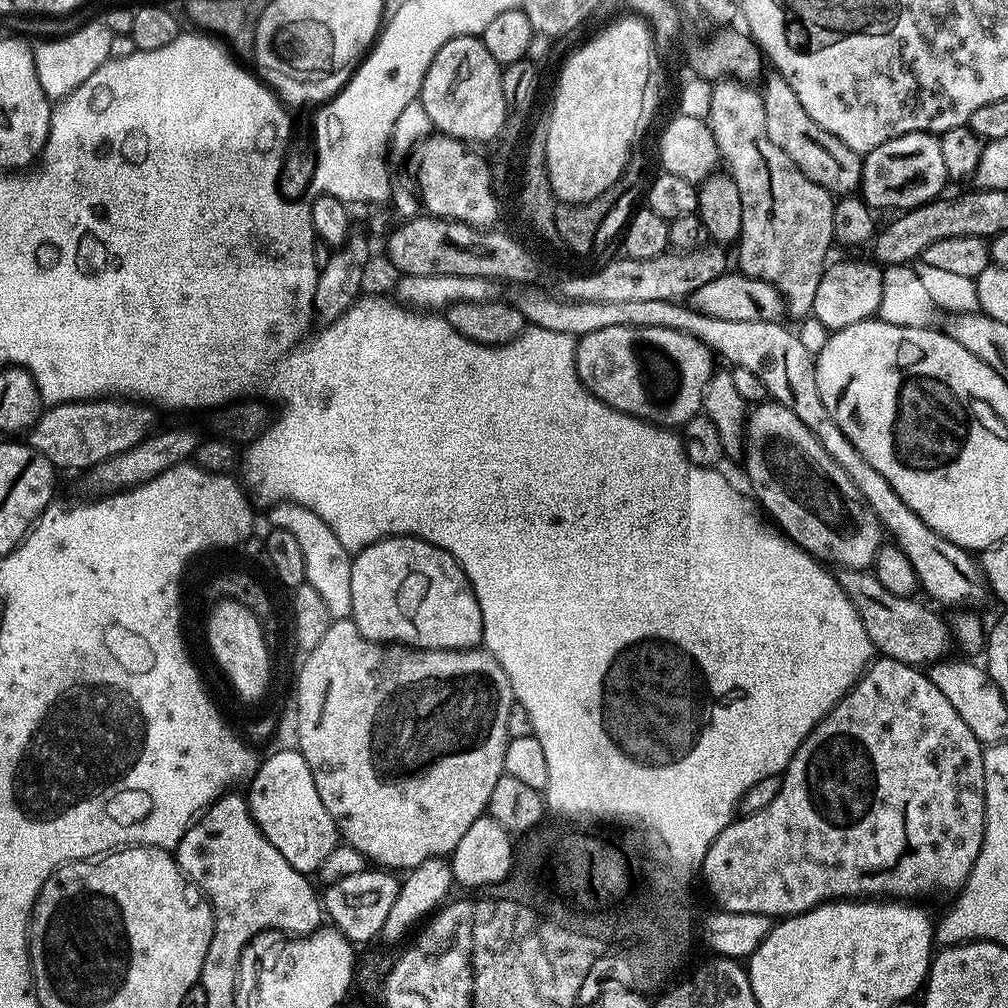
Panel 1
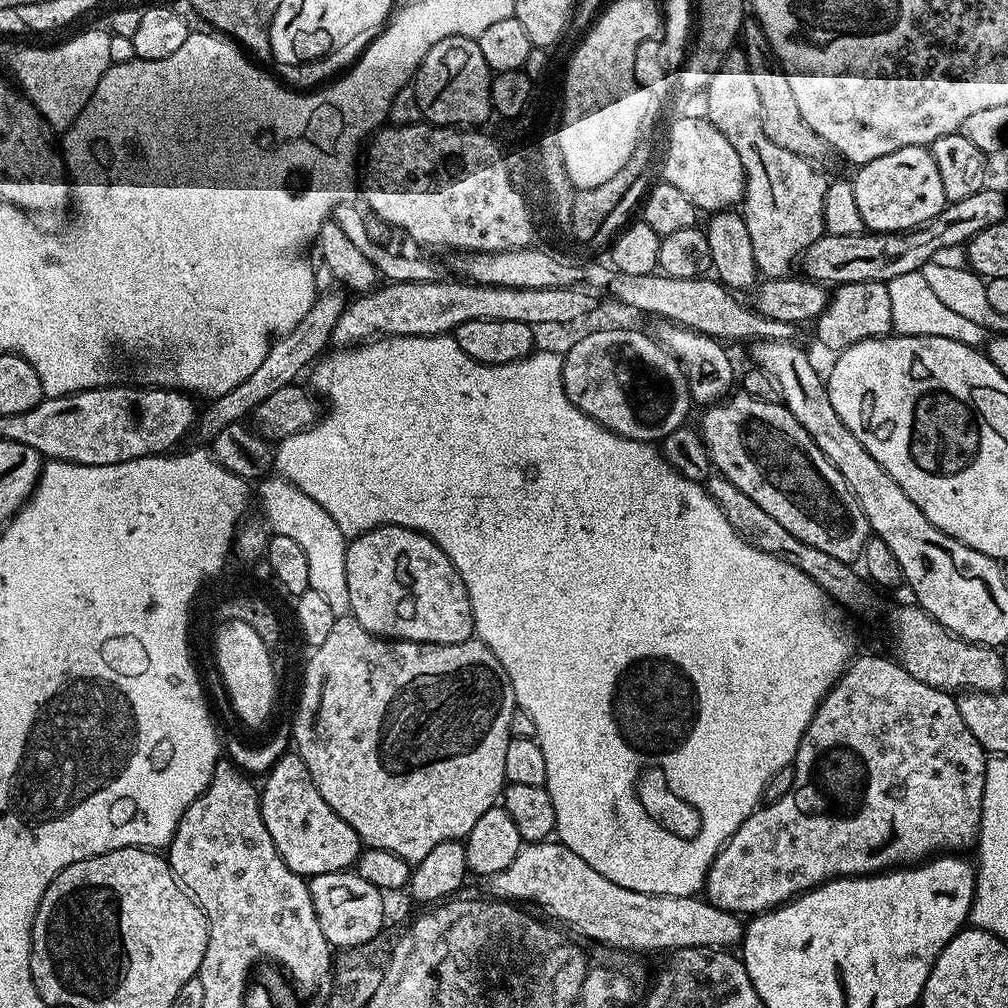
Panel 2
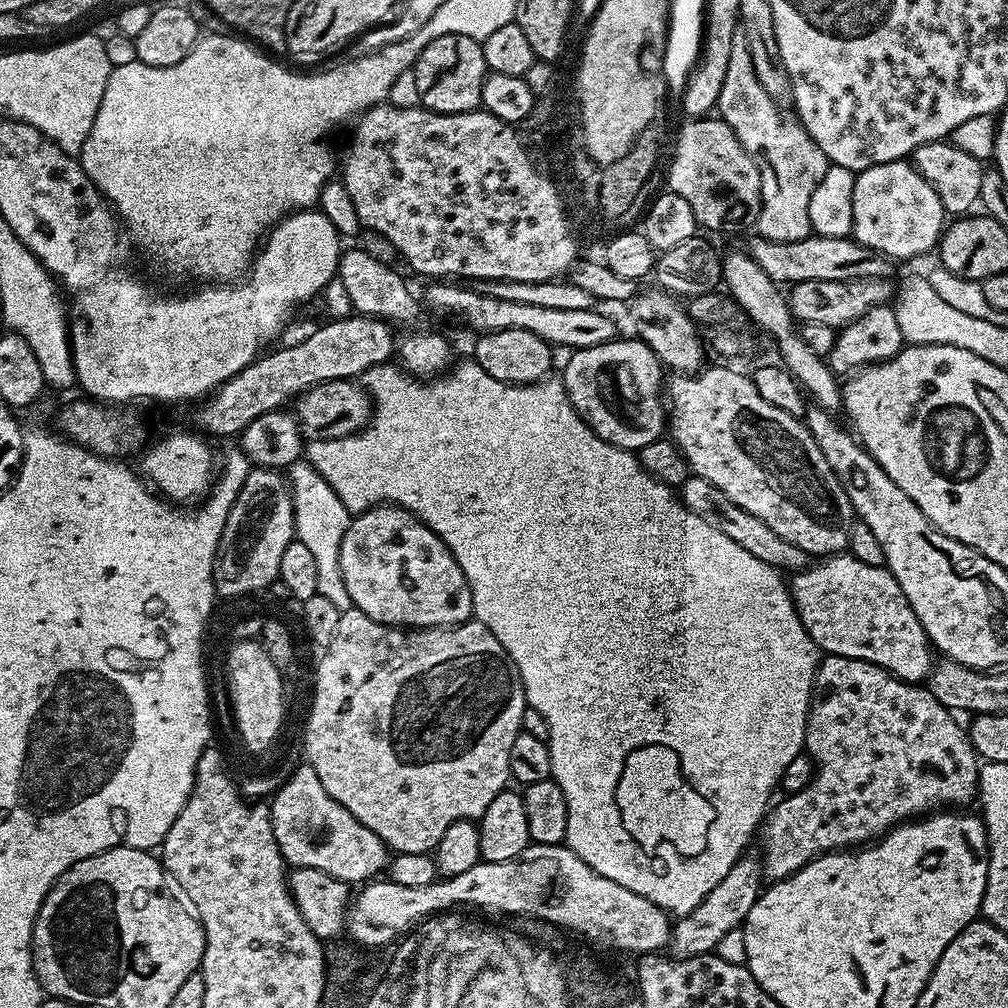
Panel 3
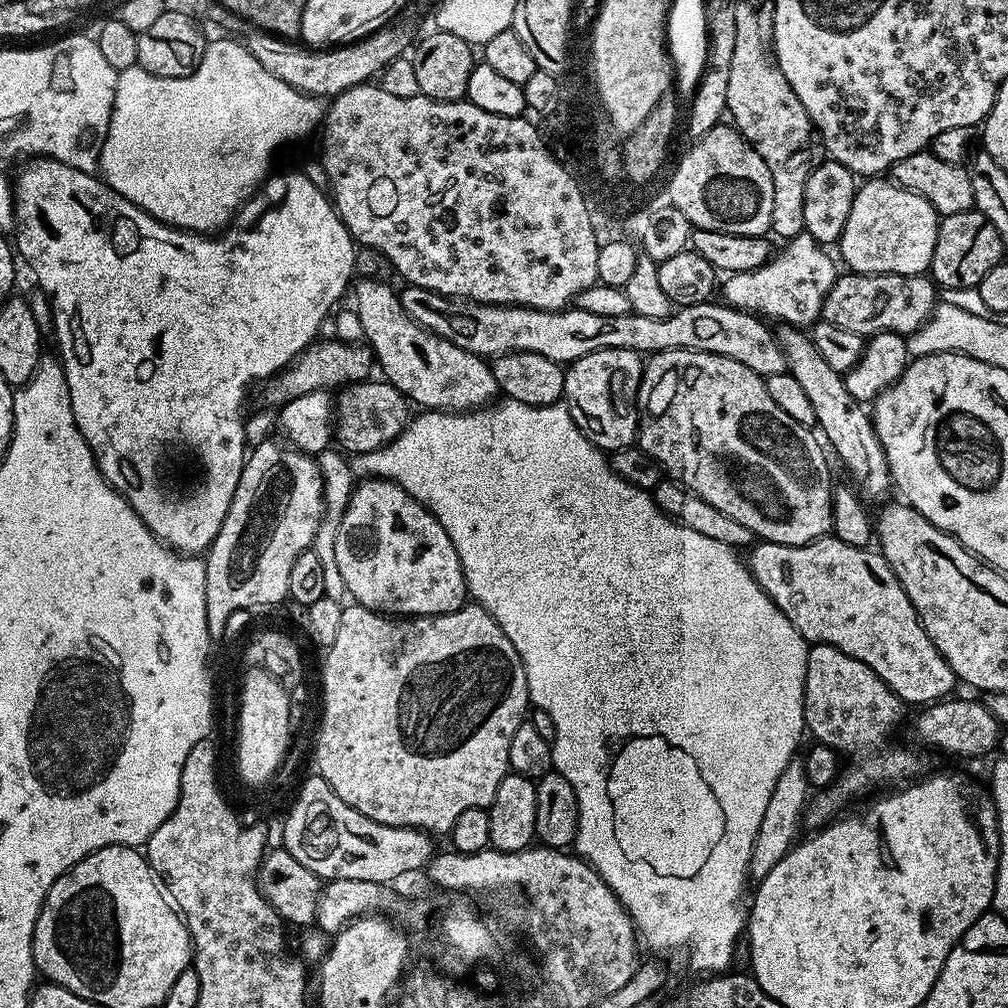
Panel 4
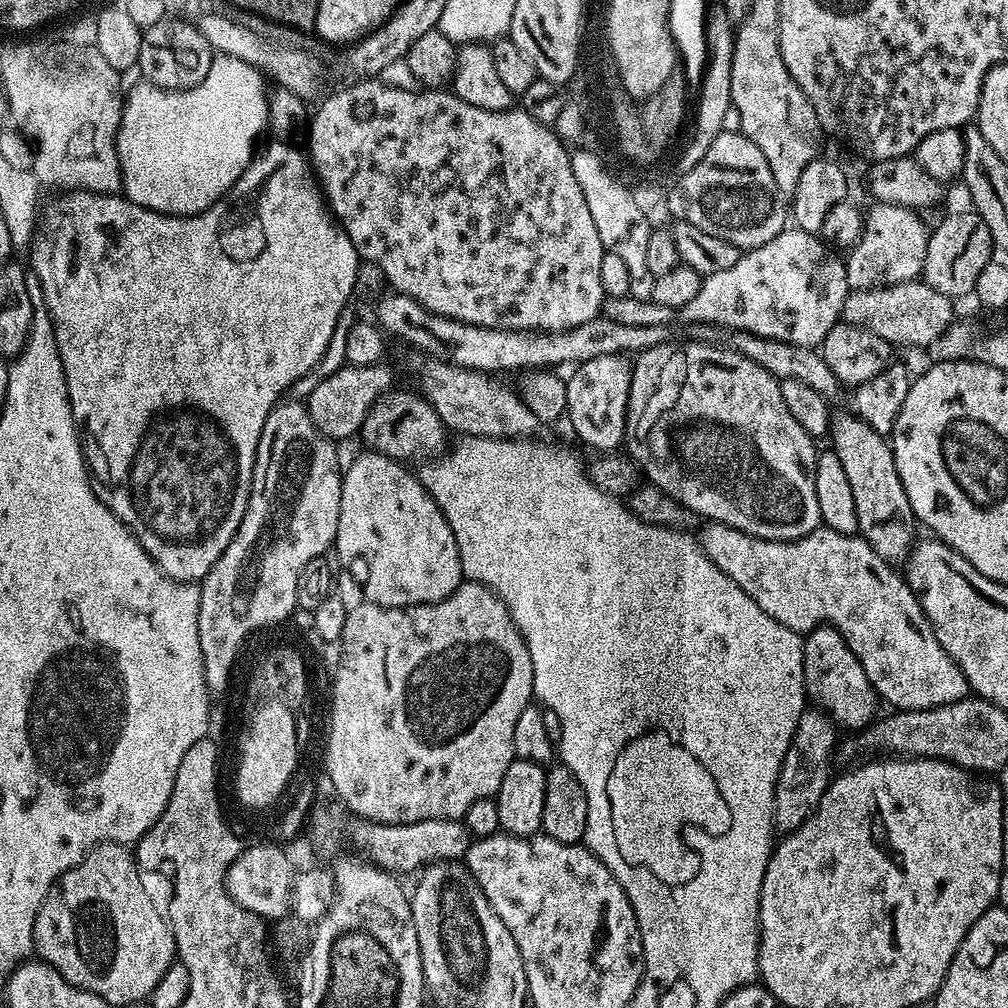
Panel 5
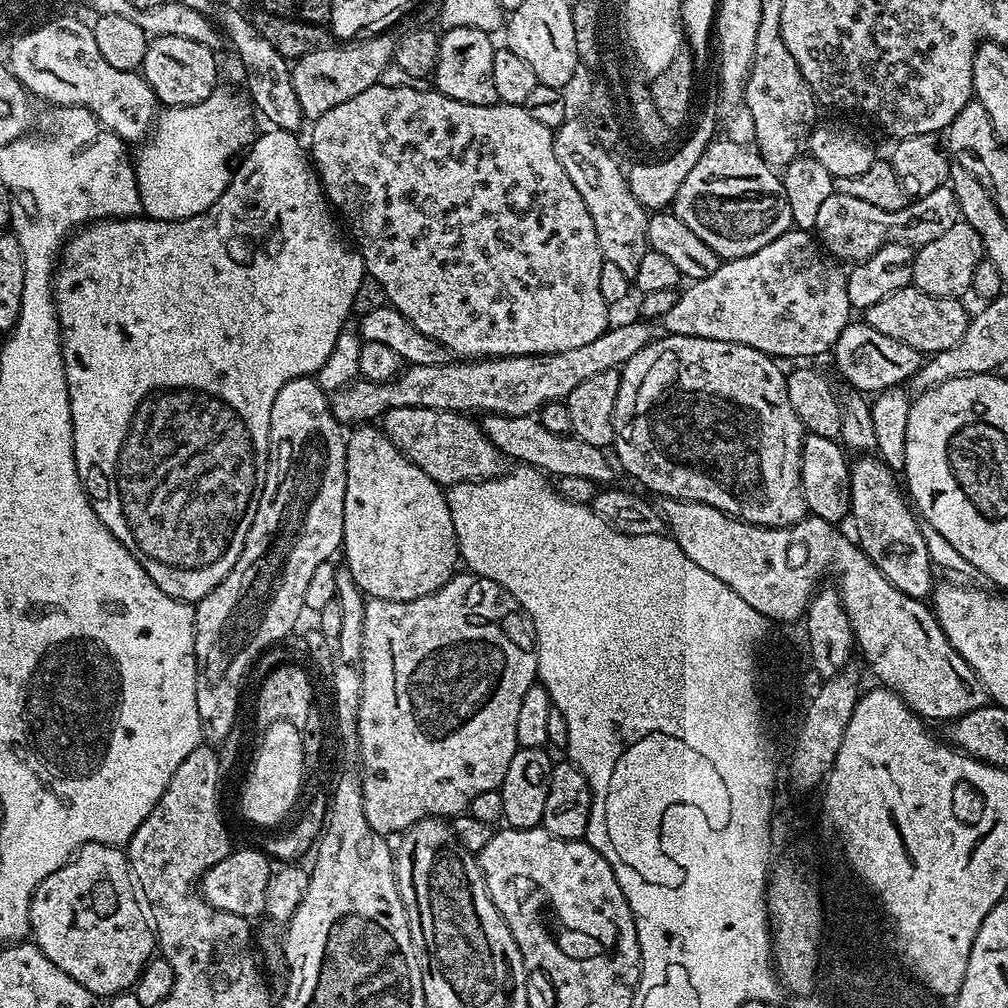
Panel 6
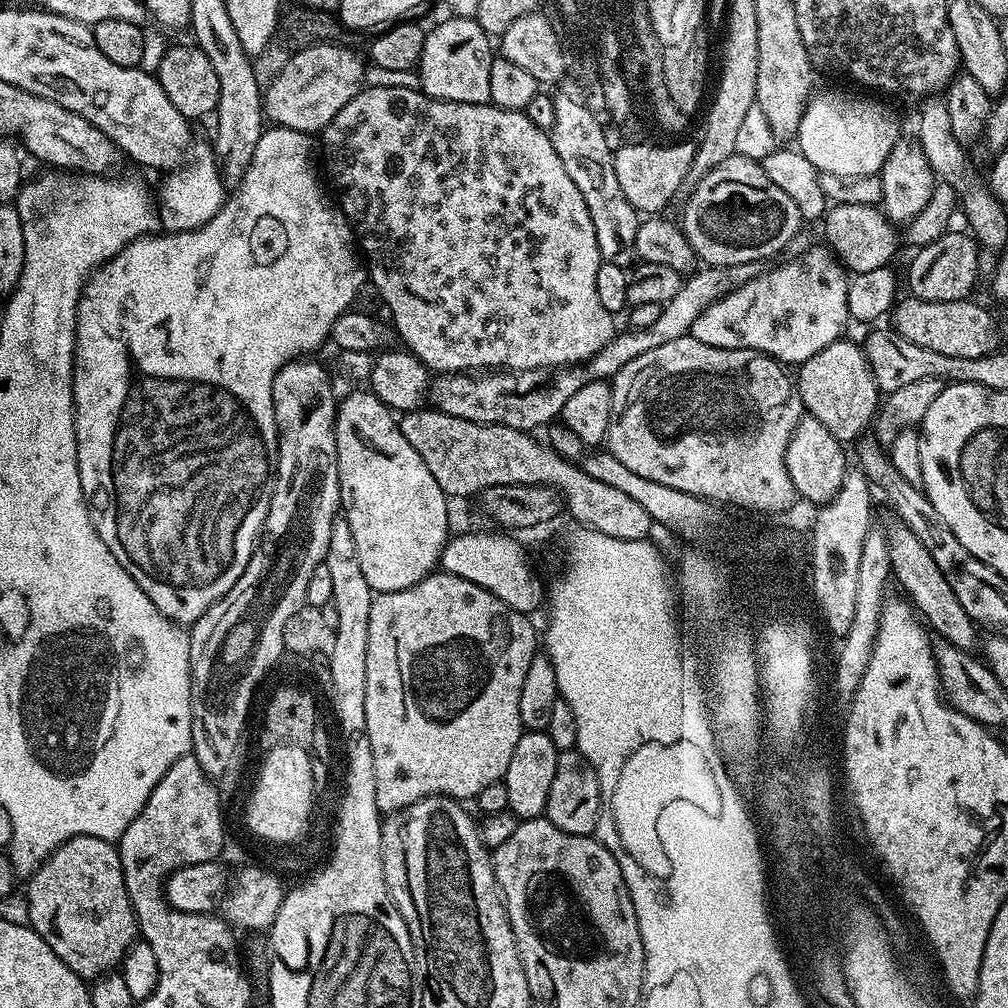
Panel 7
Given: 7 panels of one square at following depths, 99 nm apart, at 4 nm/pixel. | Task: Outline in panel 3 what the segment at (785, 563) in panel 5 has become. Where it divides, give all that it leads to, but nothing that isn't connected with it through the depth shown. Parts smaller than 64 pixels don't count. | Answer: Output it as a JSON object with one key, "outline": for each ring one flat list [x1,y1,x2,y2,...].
{"outline":[[828,554,811,566,800,569,791,579,790,591,796,612,806,634,810,634,821,653,865,660,908,684,920,684,932,675,934,649,928,642,928,635,922,630,922,622,918,622,910,602,906,602,902,586,898,586,887,567,866,566,866,562,858,562,858,558,850,554]]}

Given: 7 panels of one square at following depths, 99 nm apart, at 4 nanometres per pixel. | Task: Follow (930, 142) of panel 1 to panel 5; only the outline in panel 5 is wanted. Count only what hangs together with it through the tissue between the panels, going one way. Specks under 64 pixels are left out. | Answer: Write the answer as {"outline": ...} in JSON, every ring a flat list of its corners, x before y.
{"outline":[[877,203,871,207,863,213,861,236,850,248,847,253,849,256,846,256,845,270,849,289,885,288,898,282,917,279,924,271,929,225,920,221,919,211,910,208]]}

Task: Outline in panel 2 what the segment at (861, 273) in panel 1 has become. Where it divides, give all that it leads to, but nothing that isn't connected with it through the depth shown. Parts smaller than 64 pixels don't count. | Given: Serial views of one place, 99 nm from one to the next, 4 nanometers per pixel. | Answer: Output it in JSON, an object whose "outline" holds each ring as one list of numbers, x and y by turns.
{"outline":[[850,282,841,284,829,295,828,305,824,312,814,321,816,336,824,348,829,348,832,354,839,354,844,349,854,346,863,340,887,336,893,331,892,315,890,314,890,290,885,282]]}

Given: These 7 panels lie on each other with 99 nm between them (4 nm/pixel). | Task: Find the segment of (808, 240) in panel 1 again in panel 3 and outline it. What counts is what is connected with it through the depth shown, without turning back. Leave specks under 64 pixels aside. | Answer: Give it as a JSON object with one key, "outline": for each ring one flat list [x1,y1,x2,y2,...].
{"outline":[[739,30,731,43,730,62,716,108,719,119,734,130,738,142,746,154,754,158,760,171,762,202,754,225,758,235,774,242,798,242,813,235,810,194,814,194,814,186,822,182,822,174,826,174,830,162,799,119,791,111,783,112,780,109,783,107,762,90,762,82,758,82,758,74,754,74,754,62,750,62,746,34]]}

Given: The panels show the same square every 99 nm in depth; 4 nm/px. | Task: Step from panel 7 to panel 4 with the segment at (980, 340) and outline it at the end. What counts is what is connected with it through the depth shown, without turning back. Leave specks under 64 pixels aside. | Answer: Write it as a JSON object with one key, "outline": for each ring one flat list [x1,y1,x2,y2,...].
{"outline":[[848,272,837,275,833,286,825,295,822,319,865,338,871,338,877,332,896,332,907,338,927,322,937,303,937,285,927,275]]}

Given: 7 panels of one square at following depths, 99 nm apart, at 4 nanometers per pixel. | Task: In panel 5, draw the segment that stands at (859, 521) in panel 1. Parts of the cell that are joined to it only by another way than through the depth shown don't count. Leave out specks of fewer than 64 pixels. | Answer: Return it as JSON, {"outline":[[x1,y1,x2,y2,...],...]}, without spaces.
{"outline":[[669,342,666,344,659,344,650,350,639,353,635,357,634,367,632,370,632,390,633,393,640,394,640,392,648,392,644,396,644,405,640,408,640,413,635,413,634,423,630,428,630,435,626,440,626,452,634,463,640,467,643,479,649,484,653,484,658,490,662,490,666,494,670,494,670,498,674,498,682,506,686,506,691,512,695,512,697,517,703,518,708,522,715,522,718,524,729,524,732,528,742,530,751,536,758,538,766,538,767,540,800,540,804,536,809,536,817,528,821,527,820,515,818,514,818,494,814,491,814,470,816,469,816,457,818,455,818,448,815,448,813,437,806,434,806,430,802,430,802,426,798,426,798,422,794,422,794,417,791,416,790,410,786,410,786,402,782,402,782,390,780,389,780,381,775,376,771,376,766,370,762,370,762,366,758,366,758,362,750,362,750,358,746,358,742,354,738,354,731,346,724,346,719,348,716,342,687,342,688,344,676,344,677,342]]}

